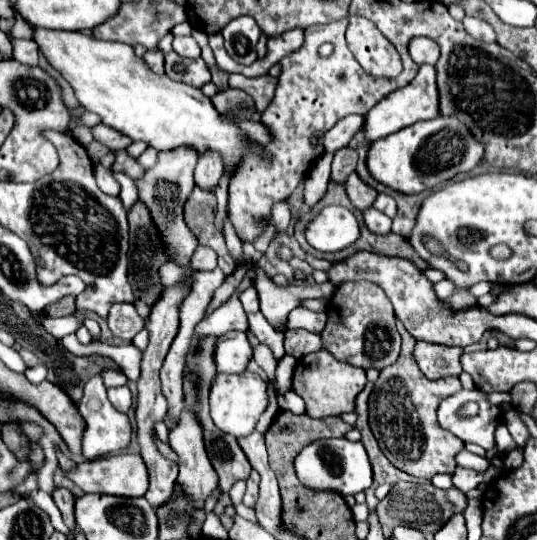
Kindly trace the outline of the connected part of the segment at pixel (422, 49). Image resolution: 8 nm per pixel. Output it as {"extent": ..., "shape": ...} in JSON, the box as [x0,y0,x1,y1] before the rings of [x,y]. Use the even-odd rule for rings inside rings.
{"extent":[410,38,440,64],"shape":[[[414,38],[410,42],[410,56],[416,64],[436,64],[440,58],[440,46],[430,38]]]}

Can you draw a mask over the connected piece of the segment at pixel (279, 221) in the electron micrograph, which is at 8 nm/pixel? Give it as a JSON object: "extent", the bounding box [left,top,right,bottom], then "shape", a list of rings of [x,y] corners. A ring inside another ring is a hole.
{"extent":[272,200,292,232],"shape":[[[280,200],[280,202],[276,202],[276,204],[272,206],[272,224],[276,226],[278,232],[284,232],[284,230],[288,228],[290,218],[292,218],[292,214],[290,214],[290,204],[288,204],[288,200]]]}

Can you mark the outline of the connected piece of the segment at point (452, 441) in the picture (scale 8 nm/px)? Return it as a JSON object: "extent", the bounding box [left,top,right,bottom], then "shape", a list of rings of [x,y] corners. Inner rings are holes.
{"extent":[368,320,464,480],"shape":[[[396,320],[396,328],[402,336],[402,352],[392,366],[380,372],[380,378],[374,384],[374,390],[368,400],[370,428],[380,444],[380,450],[402,472],[428,480],[434,474],[452,474],[452,470],[456,468],[454,456],[464,448],[464,442],[460,442],[460,438],[456,438],[454,434],[448,434],[448,430],[438,424],[436,410],[444,398],[454,392],[460,392],[462,384],[458,378],[424,378],[412,356],[416,340],[406,332],[400,320]]]}

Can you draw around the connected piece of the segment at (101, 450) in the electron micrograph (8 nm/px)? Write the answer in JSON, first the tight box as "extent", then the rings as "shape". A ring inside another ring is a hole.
{"extent":[80,374,132,460],"shape":[[[96,374],[94,378],[90,378],[84,386],[84,398],[80,402],[80,416],[84,416],[84,434],[82,434],[82,456],[88,460],[96,460],[100,456],[108,456],[112,452],[124,450],[130,444],[132,438],[132,424],[128,420],[128,414],[118,412],[108,396],[106,396],[106,386],[102,382],[102,376]]]}

